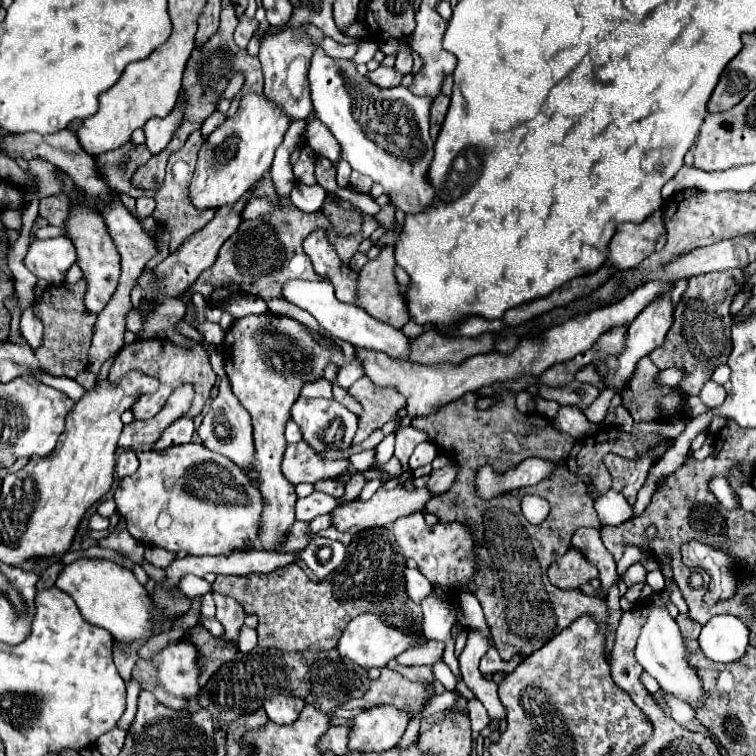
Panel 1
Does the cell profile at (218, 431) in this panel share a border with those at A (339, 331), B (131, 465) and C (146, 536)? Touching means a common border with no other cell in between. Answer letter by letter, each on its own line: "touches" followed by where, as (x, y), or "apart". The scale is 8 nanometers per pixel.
A: apart
B: apart
C: touches (230, 459)

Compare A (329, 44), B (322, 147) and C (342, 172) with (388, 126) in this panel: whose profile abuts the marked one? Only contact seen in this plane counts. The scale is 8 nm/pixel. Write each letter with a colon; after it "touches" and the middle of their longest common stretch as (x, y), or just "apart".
A: touches (329, 55)
B: touches (332, 135)
C: touches (348, 163)

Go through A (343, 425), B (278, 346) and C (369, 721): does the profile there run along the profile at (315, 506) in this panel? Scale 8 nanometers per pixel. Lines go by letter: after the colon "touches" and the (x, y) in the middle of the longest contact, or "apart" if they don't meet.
A: apart
B: touches (295, 508)
C: apart

